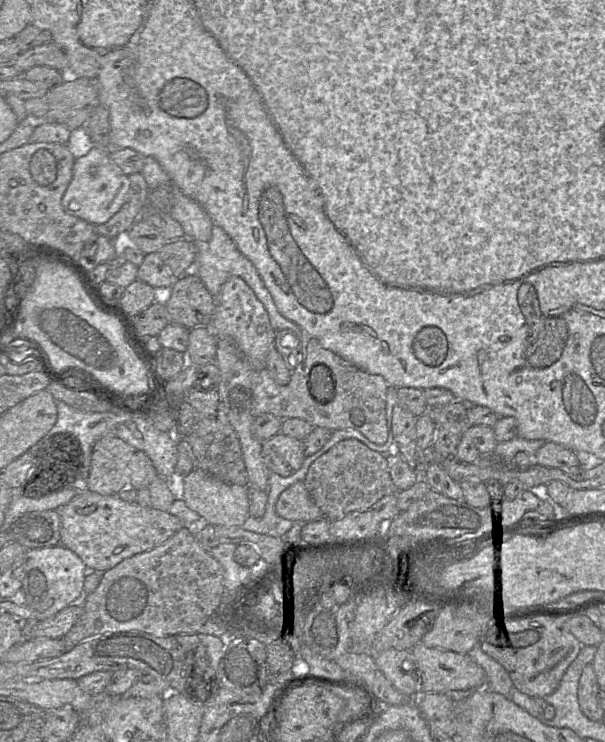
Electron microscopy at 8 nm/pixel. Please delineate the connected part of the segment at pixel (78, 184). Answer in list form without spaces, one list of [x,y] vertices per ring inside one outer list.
[[[94,146],[86,155],[75,160],[73,176],[61,204],[67,214],[92,225],[100,225],[121,209],[129,189],[129,177],[111,161],[108,149]]]

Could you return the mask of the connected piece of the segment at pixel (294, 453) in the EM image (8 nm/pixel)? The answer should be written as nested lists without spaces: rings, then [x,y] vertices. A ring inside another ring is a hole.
[[[279,432],[262,442],[262,456],[270,472],[288,477],[302,466],[305,453],[304,442]]]

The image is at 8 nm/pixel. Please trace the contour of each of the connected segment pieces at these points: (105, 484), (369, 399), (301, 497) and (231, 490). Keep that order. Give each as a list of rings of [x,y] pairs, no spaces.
[[[105,436],[95,442],[85,488],[102,495],[118,495],[124,489],[147,487],[158,473],[151,459],[141,450],[114,436]]]
[[[306,338],[304,360],[291,372],[286,385],[278,385],[266,368],[256,372],[251,414],[254,418],[273,414],[280,419],[303,419],[313,427],[331,431],[354,429],[369,441],[384,444],[388,437],[385,416],[388,387],[381,375],[366,373],[323,348],[316,339]]]
[[[304,481],[291,485],[280,494],[275,504],[275,511],[278,516],[286,520],[306,523],[324,517],[311,499]]]
[[[195,468],[182,478],[183,500],[208,523],[224,526],[242,526],[249,516],[247,486],[223,482],[209,473]]]

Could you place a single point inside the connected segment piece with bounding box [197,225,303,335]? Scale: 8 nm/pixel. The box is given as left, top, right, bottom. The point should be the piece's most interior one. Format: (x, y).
(218, 260)

